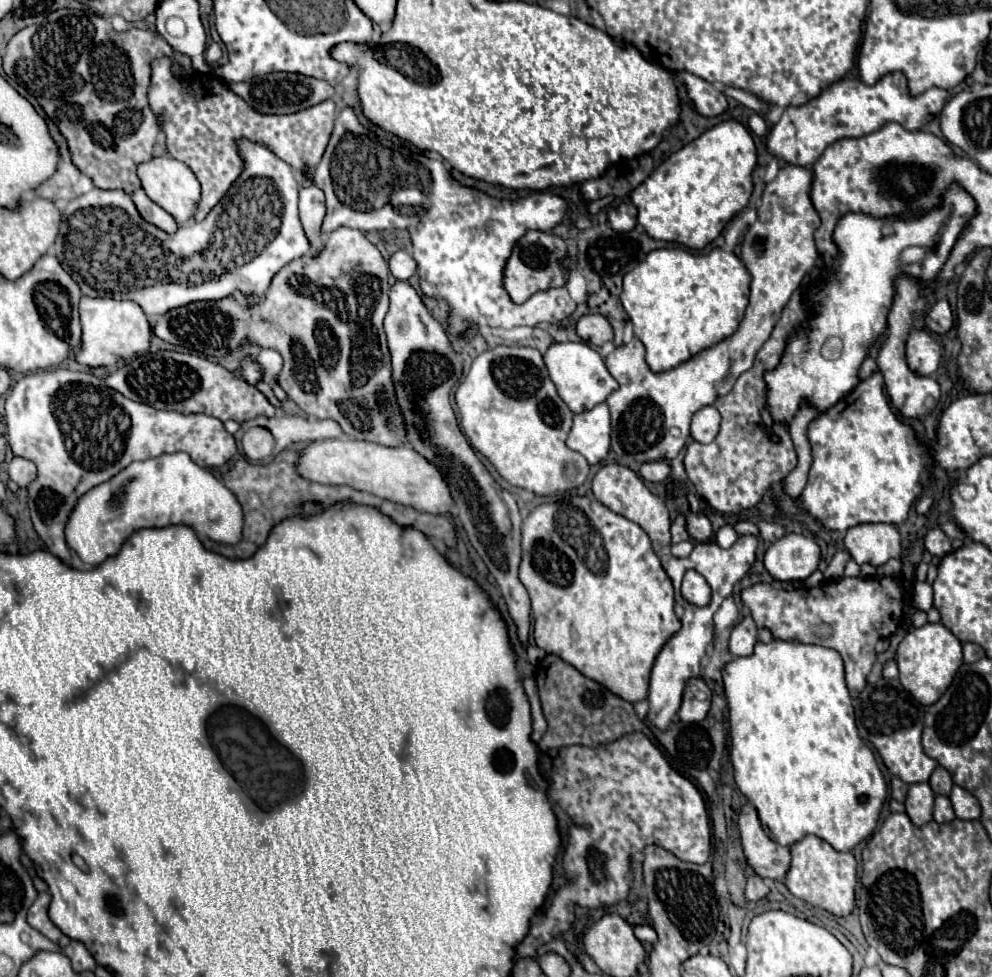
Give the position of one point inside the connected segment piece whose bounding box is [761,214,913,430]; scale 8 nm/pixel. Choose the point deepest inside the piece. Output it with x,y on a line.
852,305

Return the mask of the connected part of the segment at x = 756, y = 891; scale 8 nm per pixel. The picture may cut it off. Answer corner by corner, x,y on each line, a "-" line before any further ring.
753,874
751,878
747,878
747,888
745,888
745,898
749,902
757,902
763,900
769,894
769,886
765,884
763,878
759,878
757,874

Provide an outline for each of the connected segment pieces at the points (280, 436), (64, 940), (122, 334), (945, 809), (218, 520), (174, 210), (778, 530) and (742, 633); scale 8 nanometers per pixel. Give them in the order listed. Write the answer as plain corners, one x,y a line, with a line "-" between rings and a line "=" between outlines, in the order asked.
277,414
273,418
267,416
257,416
253,420
247,420
241,424
241,430
235,434
239,452
241,450
241,434
245,430
249,430
251,426
263,426
267,428
273,438
275,438
275,448
273,448
273,456
279,454
281,450
285,450
287,446
293,444
309,444
313,440
323,440
323,438
339,438
343,436
339,424
335,420
309,420
297,414
=
41,892
37,896
37,900
31,904
29,912
27,912
27,920
33,928
37,928
43,936
47,936
49,940
53,940
55,944
59,944
61,948
65,948
71,940
49,920
47,916
47,908
49,908
49,902
51,902
51,896
49,892
=
83,296
79,304
79,314
81,314
81,326
83,326
83,336
81,336
83,348
75,356
75,360
81,364
115,366
125,358
147,352
151,346
153,330
145,312
141,312
139,304
133,304
129,300
=
937,796
935,798
935,822
951,822
955,818
955,812
953,812
953,806
951,806
951,800
947,796
=
185,452
175,454
161,454
157,458
145,462
131,462
125,470
115,474
111,480
91,488
77,500
73,512
69,514
65,526
65,538
69,548
73,548
79,558
91,566
99,566
109,556
117,556
123,542
141,528
161,528
169,524
185,524
191,528
205,526
205,536
219,544
237,544
241,540
243,530
243,510
233,492
221,484
207,468
199,468
=
151,158
149,162
143,162
137,168
137,174
141,178
141,184
143,184
143,190
147,192
147,196
155,204
165,208
177,220
177,224
183,224
193,218
193,212
197,210
197,204
201,198
201,184
189,166
185,166
183,162
179,162
175,158
=
763,522
763,524
759,524
759,530
761,530
761,538
763,538
767,544
771,544
771,542
775,542
777,538
783,536
783,528
777,526
777,524
767,524
767,522
=
745,614
743,620
733,628
729,640
729,652
733,656
749,656
753,654
753,646
757,642
757,626
751,614

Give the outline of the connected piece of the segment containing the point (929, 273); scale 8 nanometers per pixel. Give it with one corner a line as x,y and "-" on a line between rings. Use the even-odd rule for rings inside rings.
951,186
945,194
945,200
941,204
939,210
933,210
933,212
927,212
921,220
947,220
943,224
943,228
939,230
939,238
935,240
935,246
933,246
933,252
923,260
921,264
921,280
923,282
931,282
939,268
945,264
959,232
963,230
965,222
975,214
975,202
973,198
959,186

